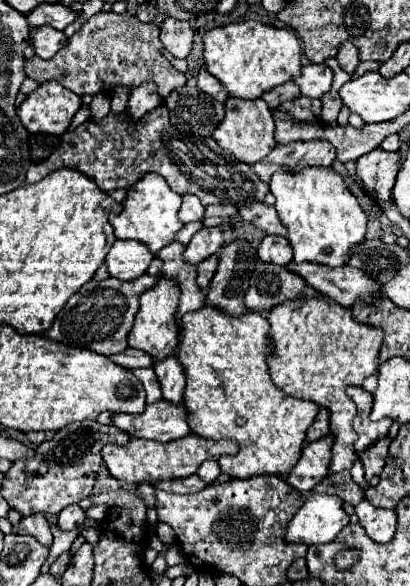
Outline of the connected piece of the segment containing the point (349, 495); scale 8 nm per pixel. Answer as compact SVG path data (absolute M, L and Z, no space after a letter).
M340 472L336 476L326 476L316 488L314 492L324 492L324 494L334 494L338 498L342 498L344 502L352 502L352 504L358 504L364 500L364 494L362 490L354 484L350 472Z

